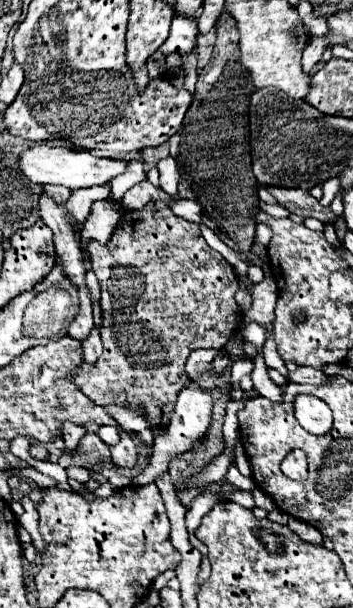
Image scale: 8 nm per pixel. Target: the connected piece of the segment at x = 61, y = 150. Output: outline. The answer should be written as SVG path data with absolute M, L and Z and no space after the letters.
M36 145L28 151L18 155L18 169L38 185L64 185L74 189L80 187L92 187L92 185L104 185L112 181L116 175L126 171L126 161L114 161L114 159L100 159L90 155L88 151L74 151L68 147L50 147L50 145Z

